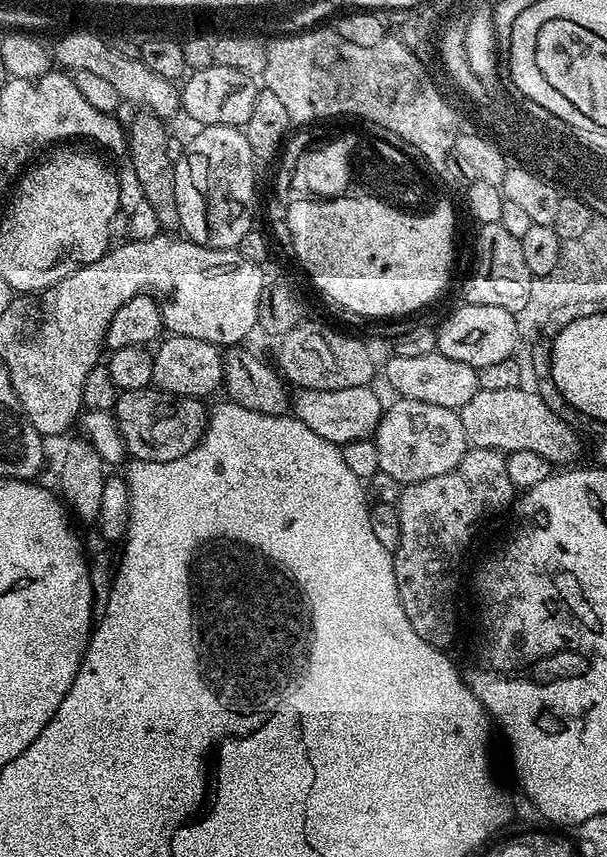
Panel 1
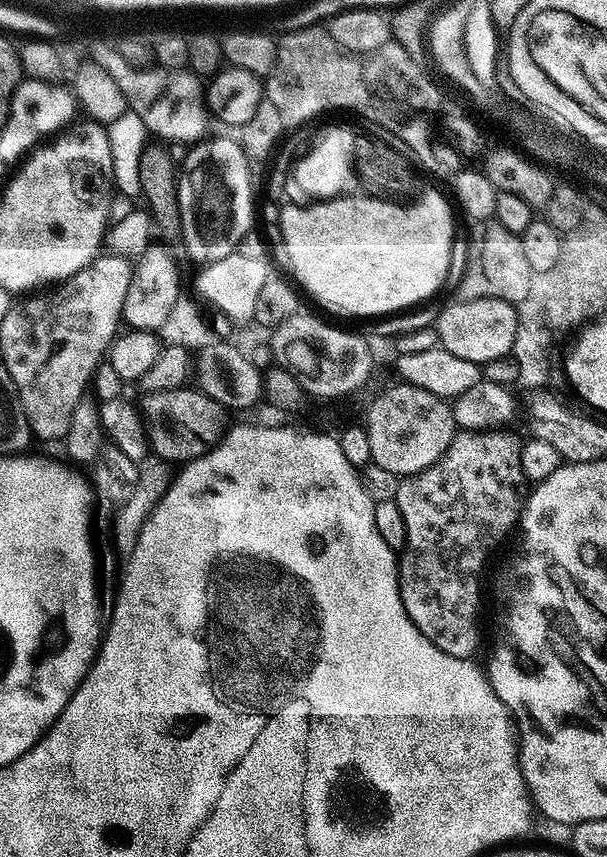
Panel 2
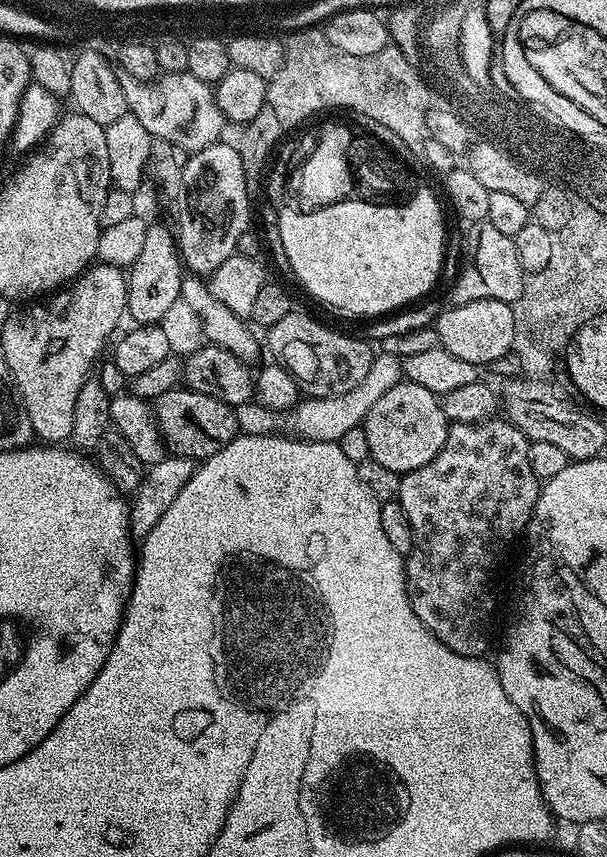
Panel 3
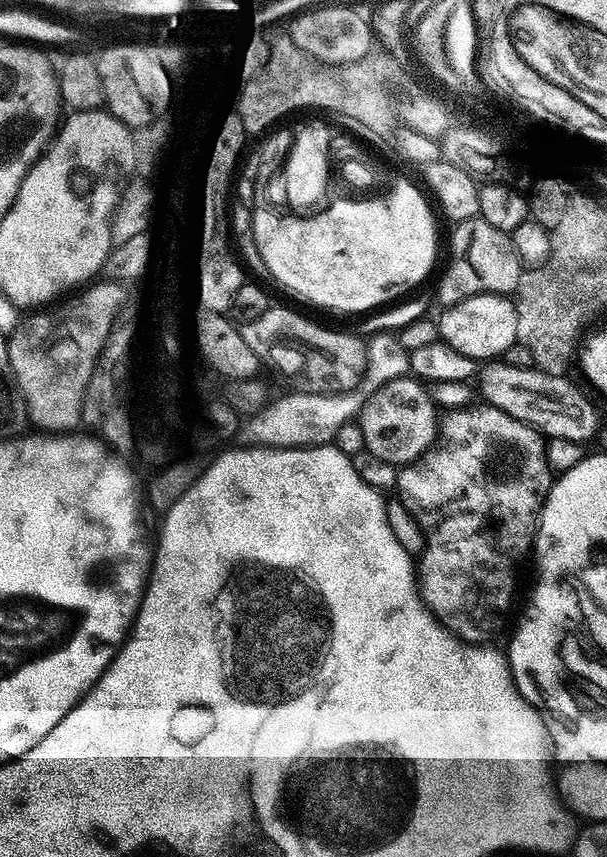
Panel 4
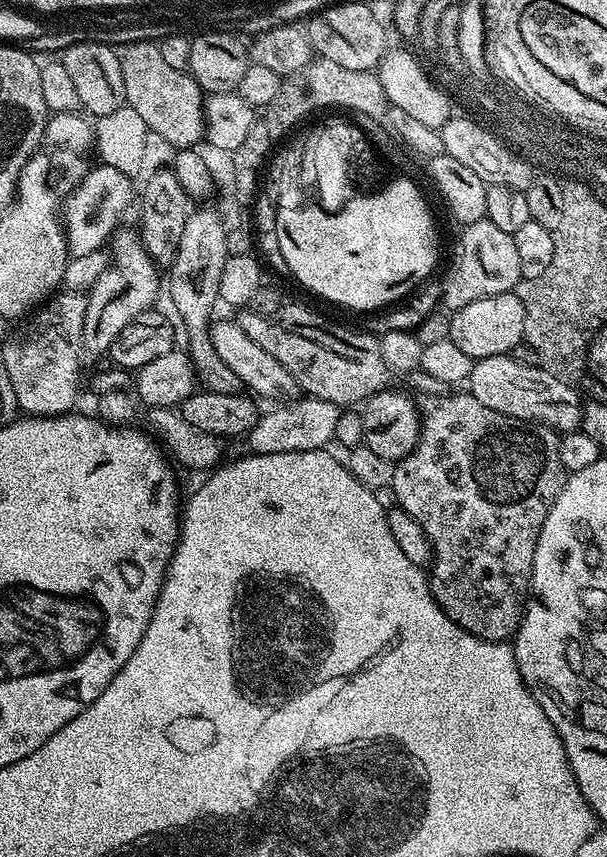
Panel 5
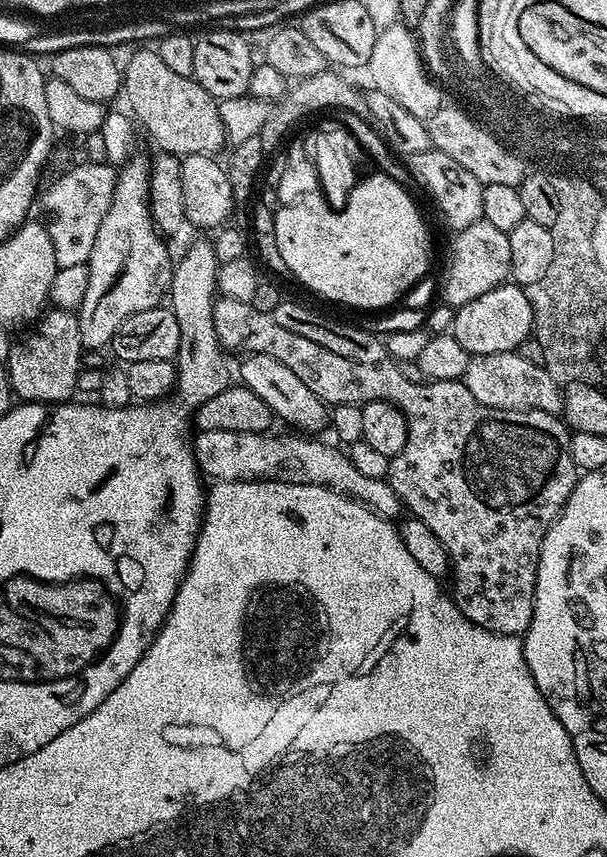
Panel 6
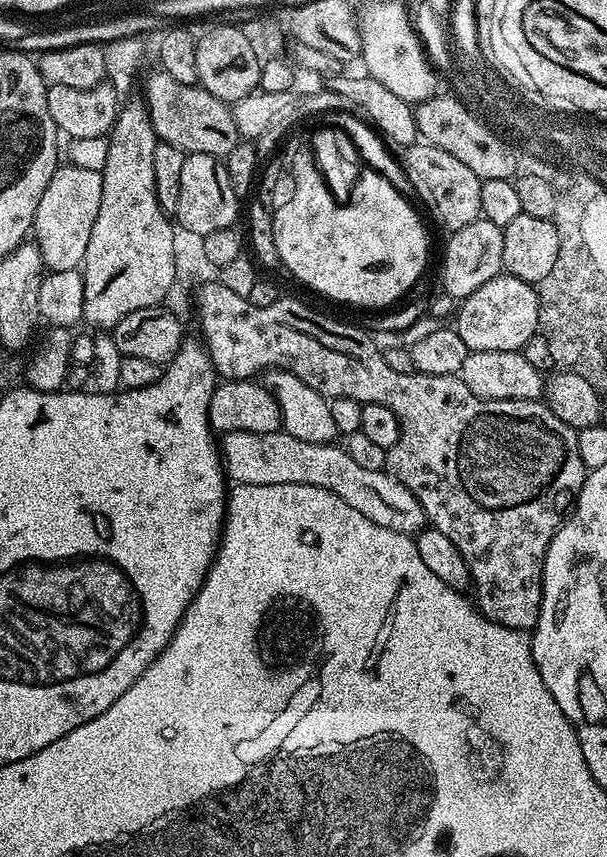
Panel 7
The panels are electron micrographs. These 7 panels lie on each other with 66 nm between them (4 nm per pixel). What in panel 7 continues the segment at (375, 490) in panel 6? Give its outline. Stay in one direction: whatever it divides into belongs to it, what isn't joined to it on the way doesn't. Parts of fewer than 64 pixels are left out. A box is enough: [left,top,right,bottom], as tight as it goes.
[218,431,427,535]

